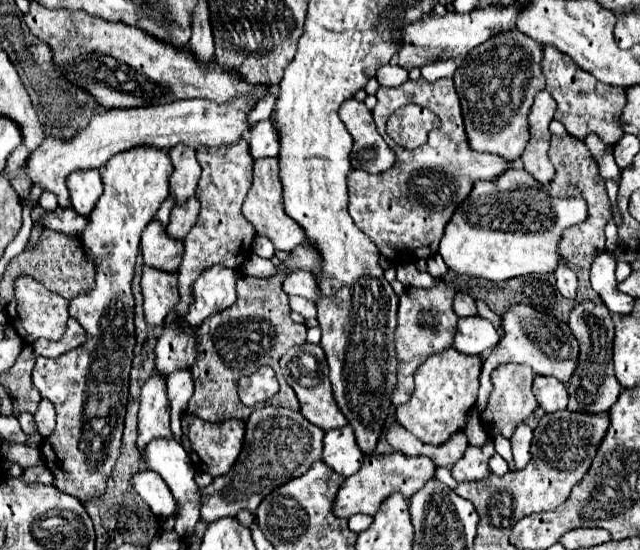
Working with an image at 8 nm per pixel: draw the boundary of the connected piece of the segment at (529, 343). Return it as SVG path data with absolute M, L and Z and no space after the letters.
M513 305L509 311L505 311L505 315L501 319L503 319L505 337L497 343L497 347L493 349L493 353L489 355L489 359L483 365L479 401L489 403L489 395L493 389L491 373L495 367L503 365L503 363L529 365L533 369L533 373L537 373L537 375L557 377L565 385L571 383L571 377L573 377L573 373L577 369L577 361L579 361L579 343L571 335L571 329L567 323L563 323L551 315L535 311L531 305Z

